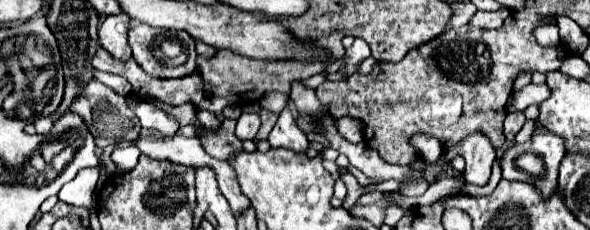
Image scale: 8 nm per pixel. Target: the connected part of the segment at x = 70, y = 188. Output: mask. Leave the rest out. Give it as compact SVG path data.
M92 167L92 169L82 169L72 181L68 181L60 193L58 193L58 199L68 203L68 205L76 205L76 207L84 207L88 211L96 209L96 203L94 203L94 187L98 183L98 167Z

